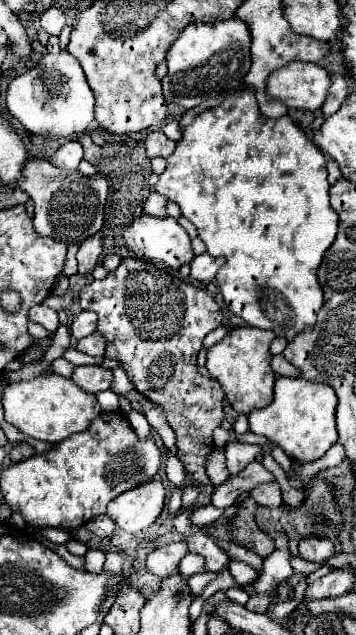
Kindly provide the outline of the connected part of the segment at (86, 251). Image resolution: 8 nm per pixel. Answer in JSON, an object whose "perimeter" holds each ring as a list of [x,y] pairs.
{"perimeter":[[[95,233],[93,237],[85,239],[79,245],[77,251],[77,261],[79,261],[79,273],[85,275],[93,271],[99,265],[99,257],[103,253],[103,233]]]}

